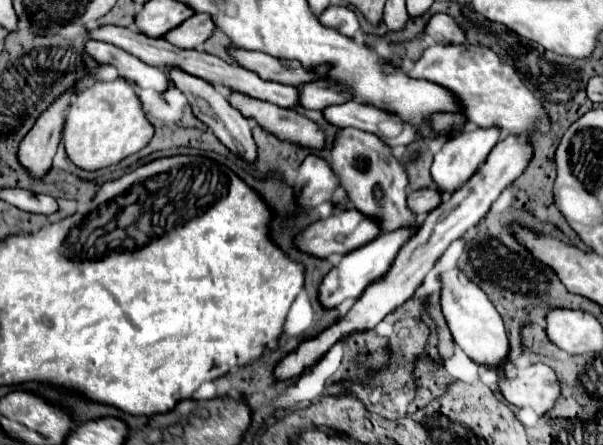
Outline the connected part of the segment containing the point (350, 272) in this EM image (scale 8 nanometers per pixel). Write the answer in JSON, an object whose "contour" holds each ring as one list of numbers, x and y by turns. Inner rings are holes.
{"contour":[[388,232,388,236,376,236,368,244,344,254,342,260,326,274,318,288,318,300,322,308,332,310,346,300,358,298,364,292,364,288,372,284,372,280,378,280,384,274,384,268,388,268,388,264,392,264,392,256,396,256,396,248,400,248,404,240,410,240,410,236,412,232]]}

